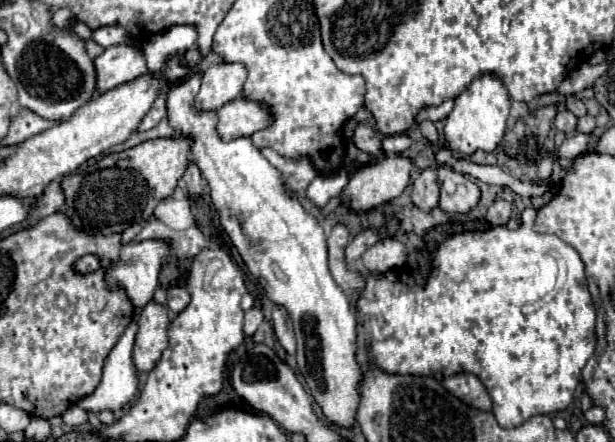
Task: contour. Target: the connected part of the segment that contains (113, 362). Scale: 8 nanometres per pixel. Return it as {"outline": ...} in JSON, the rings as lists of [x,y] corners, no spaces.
{"outline":[[[130,322],[128,328],[124,330],[124,334],[120,336],[120,340],[116,342],[116,346],[112,348],[112,352],[108,354],[106,362],[104,362],[104,376],[102,376],[100,386],[92,394],[88,394],[88,396],[84,396],[76,402],[86,412],[94,412],[94,414],[100,414],[102,410],[112,410],[114,412],[114,410],[124,408],[136,396],[136,392],[138,392],[138,370],[136,370],[134,360],[132,360],[136,330],[138,330],[138,324]]]}

